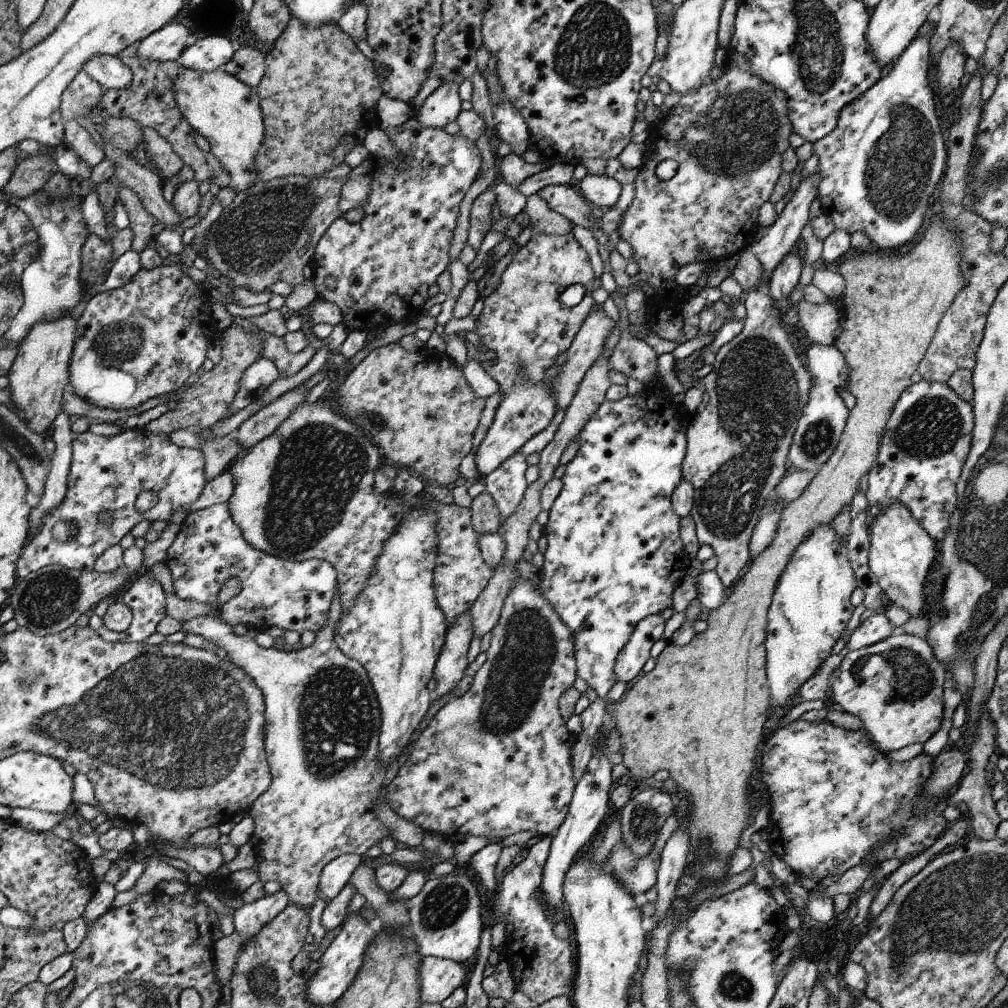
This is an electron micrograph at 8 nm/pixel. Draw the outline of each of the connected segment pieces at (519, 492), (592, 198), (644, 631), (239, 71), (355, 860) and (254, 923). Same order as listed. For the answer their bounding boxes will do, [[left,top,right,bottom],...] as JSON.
[[486,451,529,523],[580,174,623,210],[614,614,666,684],[222,46,267,88],[320,853,362,900],[232,889,289,944]]

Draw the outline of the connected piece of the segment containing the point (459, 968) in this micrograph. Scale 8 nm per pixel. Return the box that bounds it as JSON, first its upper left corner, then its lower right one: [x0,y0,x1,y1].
[419,957,469,1005]

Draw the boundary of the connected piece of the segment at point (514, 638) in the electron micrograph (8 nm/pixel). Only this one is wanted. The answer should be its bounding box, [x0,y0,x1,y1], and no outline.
[386,577,577,840]

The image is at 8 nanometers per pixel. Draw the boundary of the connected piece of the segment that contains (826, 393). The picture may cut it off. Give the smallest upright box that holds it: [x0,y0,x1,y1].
[787,343,849,472]

